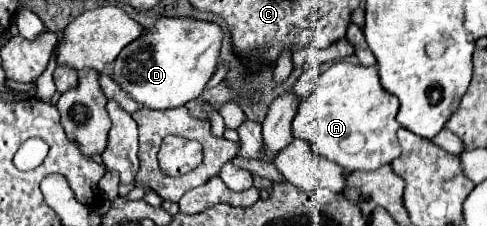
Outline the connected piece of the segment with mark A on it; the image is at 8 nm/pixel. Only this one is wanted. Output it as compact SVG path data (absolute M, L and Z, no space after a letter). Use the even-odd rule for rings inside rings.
M336 61L318 77L312 95L298 107L292 121L292 133L294 137L308 141L318 155L340 163L344 169L372 171L400 157L396 139L400 123L396 121L396 113L398 99L384 91L376 67Z

